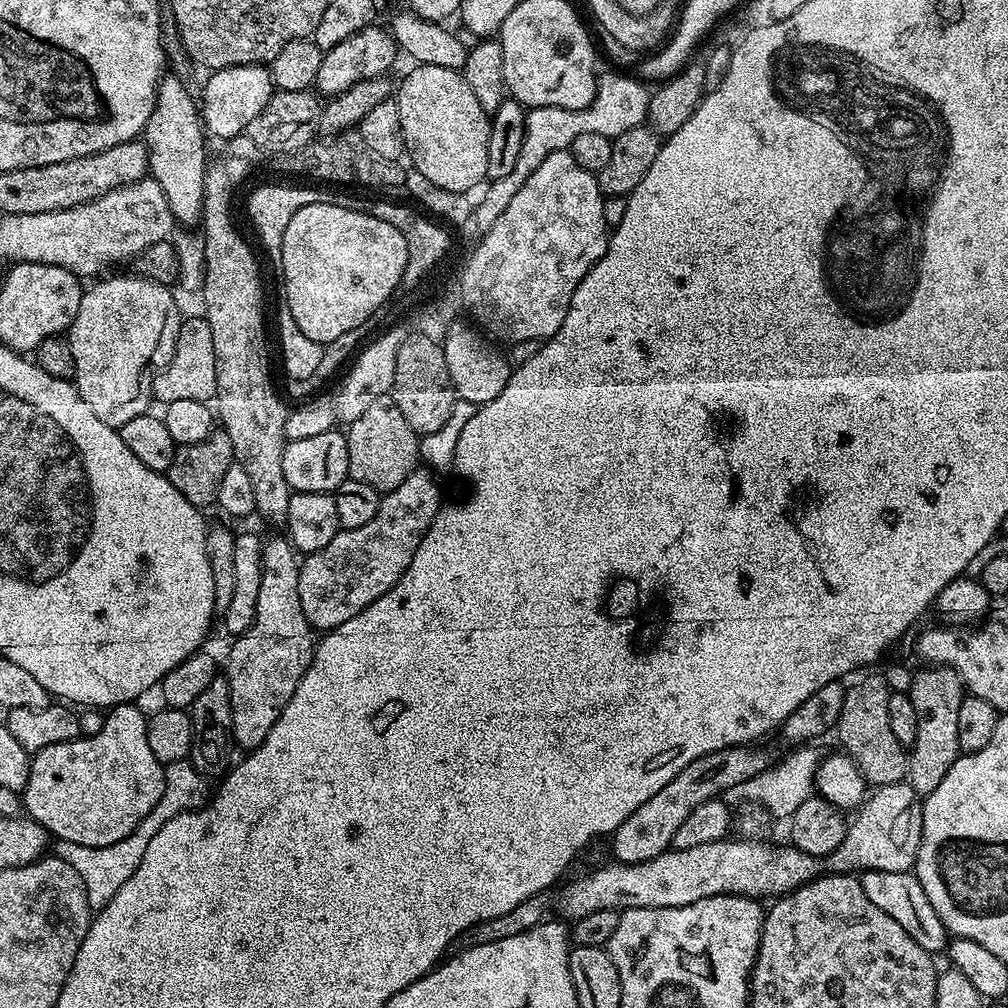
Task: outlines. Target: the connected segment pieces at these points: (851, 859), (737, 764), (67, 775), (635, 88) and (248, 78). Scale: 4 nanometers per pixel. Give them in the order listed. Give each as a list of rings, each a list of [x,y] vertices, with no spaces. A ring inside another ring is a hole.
[[[906,782],[881,784],[851,817],[842,846],[826,858],[832,874],[869,872],[912,872],[916,867],[918,846],[922,842],[922,797]]]
[[[737,746],[723,748],[717,752],[708,752],[702,758],[690,762],[677,776],[670,778],[654,798],[646,798],[622,826],[618,826],[611,833],[612,852],[621,864],[641,864],[650,862],[650,858],[658,858],[658,854],[672,848],[674,834],[678,834],[678,826],[686,822],[690,810],[707,800],[717,799],[721,794],[727,793],[729,788],[736,784],[744,784],[748,779],[754,778],[768,771],[774,764],[774,759],[760,746]]]
[[[135,703],[118,704],[105,715],[104,725],[102,726],[102,730],[98,730],[98,734],[94,734],[93,736],[80,736],[70,742],[58,742],[54,746],[46,746],[41,752],[37,752],[32,756],[30,782],[26,782],[26,786],[22,793],[22,808],[26,813],[27,819],[33,820],[42,825],[42,827],[48,831],[49,837],[57,840],[65,839],[68,842],[78,842],[79,845],[83,846],[110,846],[111,843],[126,838],[127,835],[135,830],[135,827],[146,818],[148,813],[150,813],[150,810],[153,810],[154,806],[157,805],[163,792],[163,774],[165,765],[160,764],[158,758],[154,758],[154,753],[150,751],[150,742],[146,739],[148,716],[142,709],[136,707],[140,706],[137,706]]]
[[[620,72],[599,73],[596,81],[596,97],[590,106],[582,110],[566,110],[562,106],[538,106],[527,109],[526,130],[522,134],[522,150],[518,153],[518,162],[514,170],[503,178],[489,181],[480,200],[473,207],[473,225],[476,224],[479,233],[488,232],[490,226],[502,216],[502,211],[518,191],[526,184],[526,178],[550,158],[550,154],[571,149],[574,138],[581,134],[602,134],[615,138],[626,134],[626,130],[641,127],[648,120],[648,97],[650,88],[644,80],[635,75],[623,76]]]
[[[243,64],[218,68],[204,84],[202,123],[209,137],[228,140],[231,136],[247,133],[250,121],[270,102],[274,91],[272,73],[264,64]]]

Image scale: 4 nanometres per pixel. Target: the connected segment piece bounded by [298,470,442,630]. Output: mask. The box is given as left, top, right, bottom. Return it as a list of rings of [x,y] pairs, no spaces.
[[[428,470],[410,473],[402,486],[381,495],[378,514],[366,526],[343,529],[322,551],[303,557],[298,598],[302,598],[302,610],[313,629],[331,630],[350,622],[354,614],[362,614],[370,602],[382,598],[406,574],[414,550],[442,507],[440,484],[435,479],[439,480]]]

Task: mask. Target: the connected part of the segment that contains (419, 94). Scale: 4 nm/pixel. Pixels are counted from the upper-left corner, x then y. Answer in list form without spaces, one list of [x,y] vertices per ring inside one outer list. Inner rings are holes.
[[[416,64],[410,67],[404,81],[398,84],[394,99],[398,106],[398,114],[402,118],[402,134],[407,159],[412,159],[411,167],[415,171],[426,174],[434,186],[442,186],[442,190],[471,193],[475,184],[485,183],[486,142],[490,138],[490,116],[479,106],[474,93],[466,82],[463,71],[448,69],[446,66]]]

